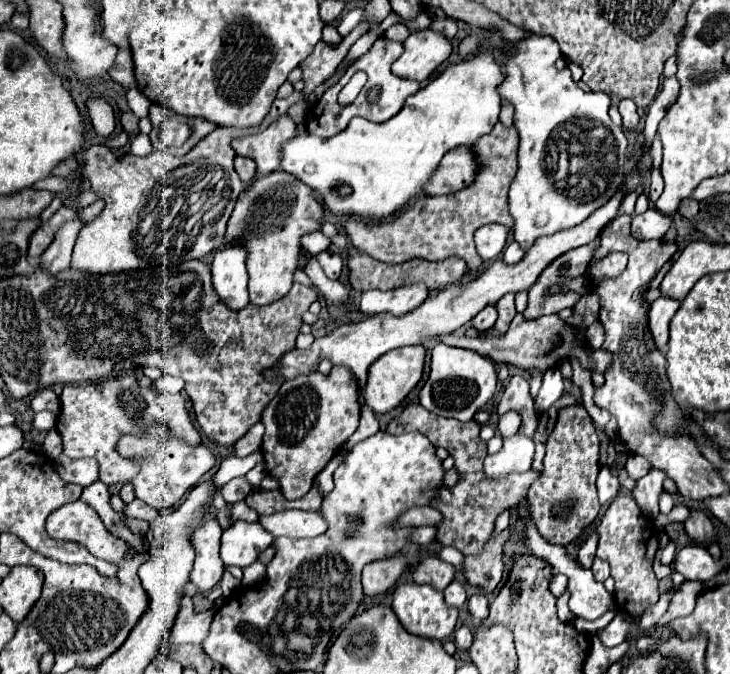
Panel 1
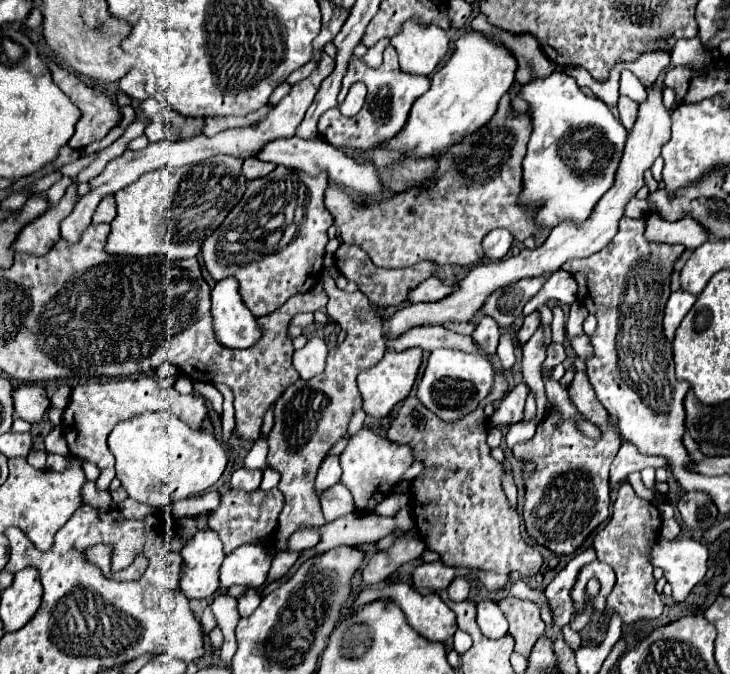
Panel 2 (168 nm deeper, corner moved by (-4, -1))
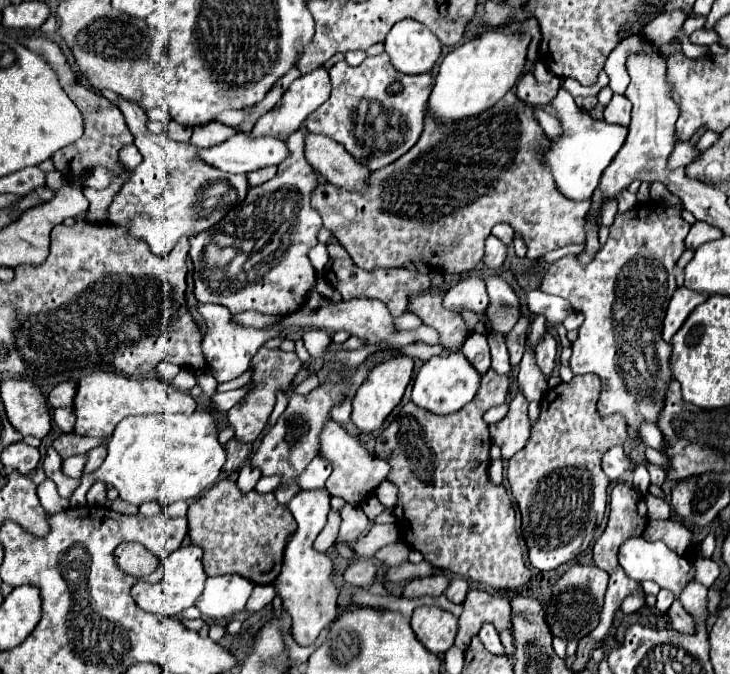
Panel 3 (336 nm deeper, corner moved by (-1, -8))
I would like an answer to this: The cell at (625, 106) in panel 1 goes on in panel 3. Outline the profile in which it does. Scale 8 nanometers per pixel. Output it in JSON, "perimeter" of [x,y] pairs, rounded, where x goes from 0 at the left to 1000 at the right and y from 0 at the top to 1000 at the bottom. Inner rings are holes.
{"perimeter":[[[840,141],[840,147],[834,150],[834,156],[826,165],[826,177],[832,182],[845,182],[845,185],[859,188],[862,174],[864,174],[864,153],[853,141]]]}

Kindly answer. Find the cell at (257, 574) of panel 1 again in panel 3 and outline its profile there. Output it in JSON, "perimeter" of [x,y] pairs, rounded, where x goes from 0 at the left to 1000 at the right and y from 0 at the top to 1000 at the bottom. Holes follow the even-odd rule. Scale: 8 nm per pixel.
{"perimeter":[[[473,746],[473,752],[464,758],[464,764],[467,764],[464,800],[473,803],[473,806],[486,803],[505,782],[505,770],[500,767],[497,755],[492,749],[486,749],[486,746]]]}

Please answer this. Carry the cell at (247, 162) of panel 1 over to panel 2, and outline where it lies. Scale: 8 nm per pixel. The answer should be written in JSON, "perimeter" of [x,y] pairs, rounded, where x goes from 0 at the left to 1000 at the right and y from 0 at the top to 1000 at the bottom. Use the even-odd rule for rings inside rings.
{"perimeter":[[[345,231],[345,234],[337,234],[337,237],[334,237],[332,258],[334,258],[340,267],[348,267],[348,264],[359,264],[359,261],[370,258],[375,249],[378,249],[375,243],[362,240],[362,237],[353,237],[351,231]]]}

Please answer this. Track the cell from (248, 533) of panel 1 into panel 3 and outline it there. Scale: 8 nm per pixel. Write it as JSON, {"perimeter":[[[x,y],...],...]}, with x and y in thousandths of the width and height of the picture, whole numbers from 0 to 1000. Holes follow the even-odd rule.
{"perimeter":[[[330,853],[284,856],[281,874],[273,883],[267,901],[278,915],[311,918],[336,904],[347,871],[349,868]]]}

